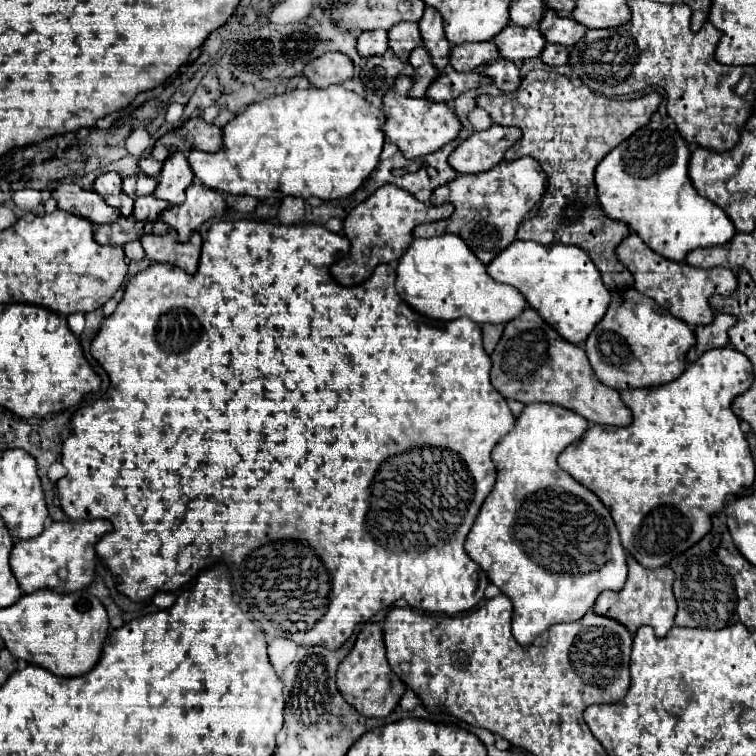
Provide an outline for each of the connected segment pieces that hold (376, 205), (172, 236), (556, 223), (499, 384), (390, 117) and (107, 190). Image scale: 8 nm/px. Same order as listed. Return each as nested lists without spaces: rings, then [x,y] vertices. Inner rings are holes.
[[[387,184],[387,186],[379,188],[365,202],[357,204],[351,210],[351,214],[343,220],[343,234],[351,242],[351,252],[343,260],[339,260],[339,262],[335,262],[331,266],[331,276],[341,286],[363,284],[373,274],[375,266],[397,262],[405,254],[405,250],[413,242],[411,232],[413,232],[415,226],[445,220],[451,214],[453,214],[451,204],[425,206],[423,202],[415,200],[409,192],[405,192],[405,190],[401,190],[401,188],[393,186],[393,184]]]
[[[169,230],[165,236],[143,236],[141,244],[143,250],[147,254],[149,260],[155,262],[167,262],[173,266],[183,268],[187,274],[195,274],[197,272],[197,264],[199,264],[199,252],[201,252],[201,236],[195,232],[191,234],[191,240],[187,244],[177,242],[177,234],[175,230]]]
[[[531,70],[521,80],[521,86],[511,94],[501,94],[497,98],[479,96],[477,106],[487,110],[495,124],[499,124],[499,126],[517,126],[523,132],[521,140],[507,152],[505,160],[513,162],[513,160],[519,160],[523,156],[531,156],[543,166],[543,170],[547,174],[547,192],[545,192],[543,204],[533,218],[525,220],[519,226],[517,238],[519,240],[533,240],[533,242],[539,242],[539,244],[545,244],[545,246],[547,244],[579,246],[589,254],[589,258],[593,260],[593,264],[601,272],[603,284],[607,286],[609,292],[611,292],[611,286],[631,288],[633,286],[633,276],[617,260],[617,254],[615,254],[615,248],[629,234],[629,228],[627,228],[627,224],[615,222],[615,220],[611,220],[603,214],[601,206],[597,204],[597,190],[595,190],[595,184],[593,184],[593,174],[595,174],[595,166],[605,158],[607,152],[611,152],[615,146],[619,146],[623,140],[627,140],[635,130],[639,130],[641,126],[645,126],[649,122],[649,118],[657,110],[659,102],[661,102],[659,92],[649,92],[649,94],[637,98],[637,100],[615,100],[615,98],[597,96],[587,86],[573,86],[571,80],[567,80],[565,76],[559,76],[555,72],[549,72],[549,70]]]
[[[527,308],[521,316],[505,324],[505,332],[491,354],[491,384],[505,400],[517,400],[521,404],[557,404],[593,424],[631,424],[631,410],[623,404],[617,390],[603,386],[595,378],[585,350],[565,342],[533,308]]]
[[[399,76],[395,80],[395,86],[383,96],[383,112],[387,120],[381,130],[387,136],[387,140],[401,150],[405,158],[421,158],[443,148],[447,142],[455,140],[461,130],[461,122],[447,104],[437,104],[437,102],[433,104],[427,98],[419,98],[419,100],[409,98],[407,96],[409,88],[411,88],[411,78]]]
[[[105,172],[105,174],[101,174],[95,180],[95,184],[93,184],[93,192],[97,192],[99,196],[119,194],[121,192],[121,176],[117,172]]]

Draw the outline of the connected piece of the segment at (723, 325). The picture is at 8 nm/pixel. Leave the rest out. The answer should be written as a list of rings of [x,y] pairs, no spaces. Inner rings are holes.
[[[717,314],[715,320],[709,326],[699,326],[695,328],[695,338],[697,338],[697,351],[692,348],[687,353],[688,362],[695,362],[699,354],[711,350],[711,348],[725,348],[729,344],[727,330],[735,324],[735,316],[731,314]],[[699,352],[699,354],[697,353]]]

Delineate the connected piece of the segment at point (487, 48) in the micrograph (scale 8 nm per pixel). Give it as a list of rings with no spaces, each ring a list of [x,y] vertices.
[[[467,42],[461,46],[453,46],[451,50],[451,66],[457,72],[473,72],[483,64],[499,58],[499,50],[495,42]]]

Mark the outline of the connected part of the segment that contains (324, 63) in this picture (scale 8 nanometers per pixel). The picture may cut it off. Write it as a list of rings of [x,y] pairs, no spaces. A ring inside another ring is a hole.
[[[327,52],[315,60],[311,60],[303,76],[315,88],[327,88],[331,84],[343,84],[345,80],[353,78],[353,62],[349,56],[341,52]]]

